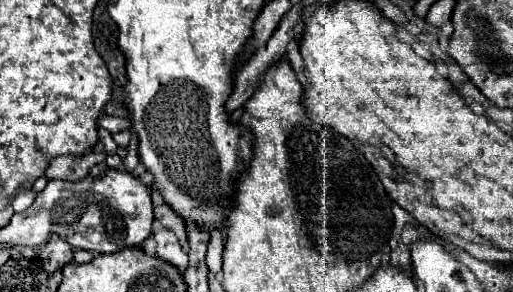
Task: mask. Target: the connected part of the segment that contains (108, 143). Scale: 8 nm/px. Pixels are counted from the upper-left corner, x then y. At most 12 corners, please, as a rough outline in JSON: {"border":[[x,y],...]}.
{"border":[[100,128],[100,144],[92,150],[116,154],[118,146],[108,130]]}

